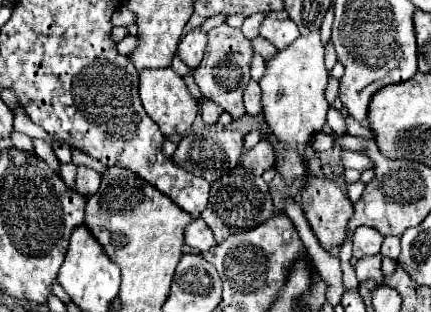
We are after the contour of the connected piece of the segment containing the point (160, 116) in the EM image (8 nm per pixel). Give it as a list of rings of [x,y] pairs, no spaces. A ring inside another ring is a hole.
[[[145,69],[141,71],[141,85],[139,85],[139,97],[141,97],[141,105],[147,111],[147,115],[159,125],[161,133],[165,137],[169,135],[183,135],[189,131],[189,127],[193,125],[197,113],[199,113],[199,105],[197,99],[191,97],[187,85],[183,83],[183,79],[171,69]]]

